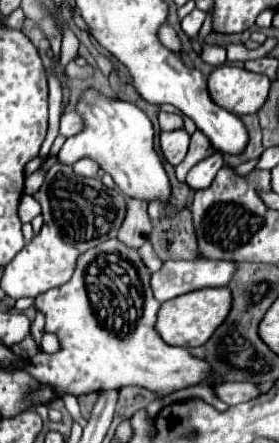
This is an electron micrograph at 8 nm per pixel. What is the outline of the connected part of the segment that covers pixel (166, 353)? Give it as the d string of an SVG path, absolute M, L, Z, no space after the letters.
M107 241L97 249L89 249L87 253L83 253L71 281L39 295L35 299L35 307L45 315L45 331L57 335L61 349L53 355L41 353L41 363L27 363L25 369L39 383L49 385L55 391L57 399L61 399L63 395L79 397L87 393L101 393L107 389L137 385L155 393L155 401L147 407L151 413L155 413L163 407L163 399L169 397L173 391L193 387L203 381L213 385L213 379L217 379L207 361L193 357L183 347L171 347L157 337L153 329L153 319L157 317L159 303L155 301L155 297L151 297L149 271L143 265L139 253L127 249L125 245L119 245L119 241Z

